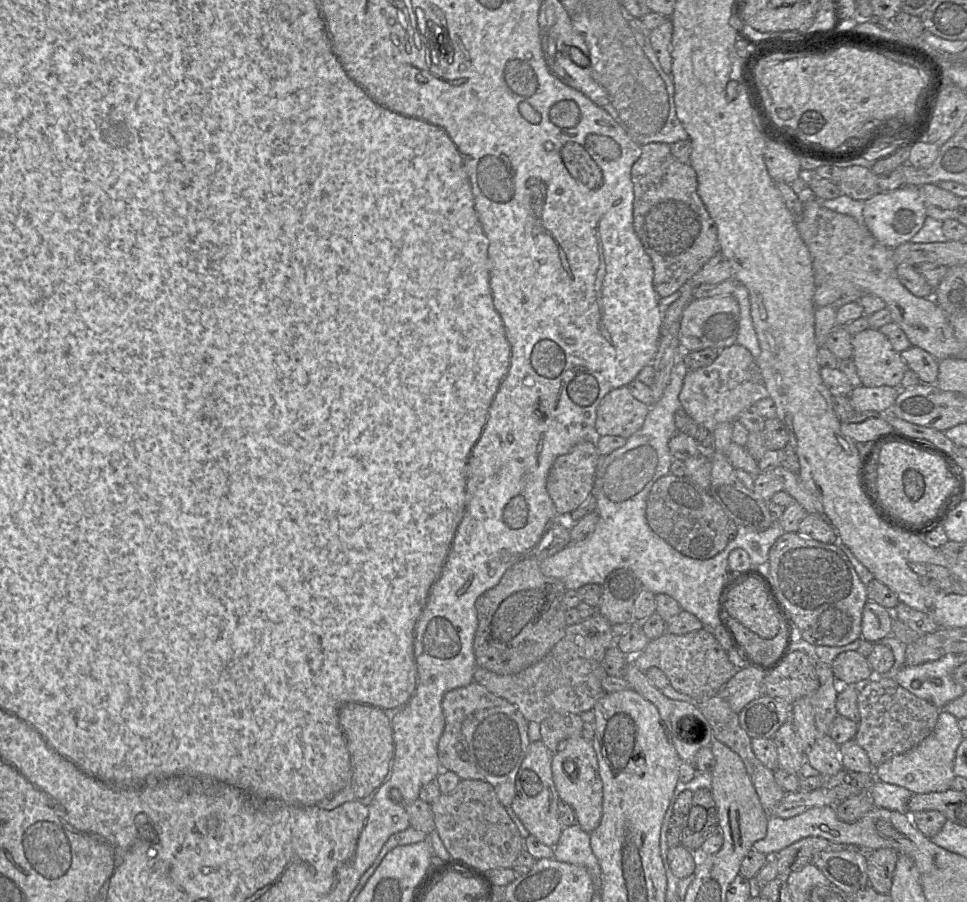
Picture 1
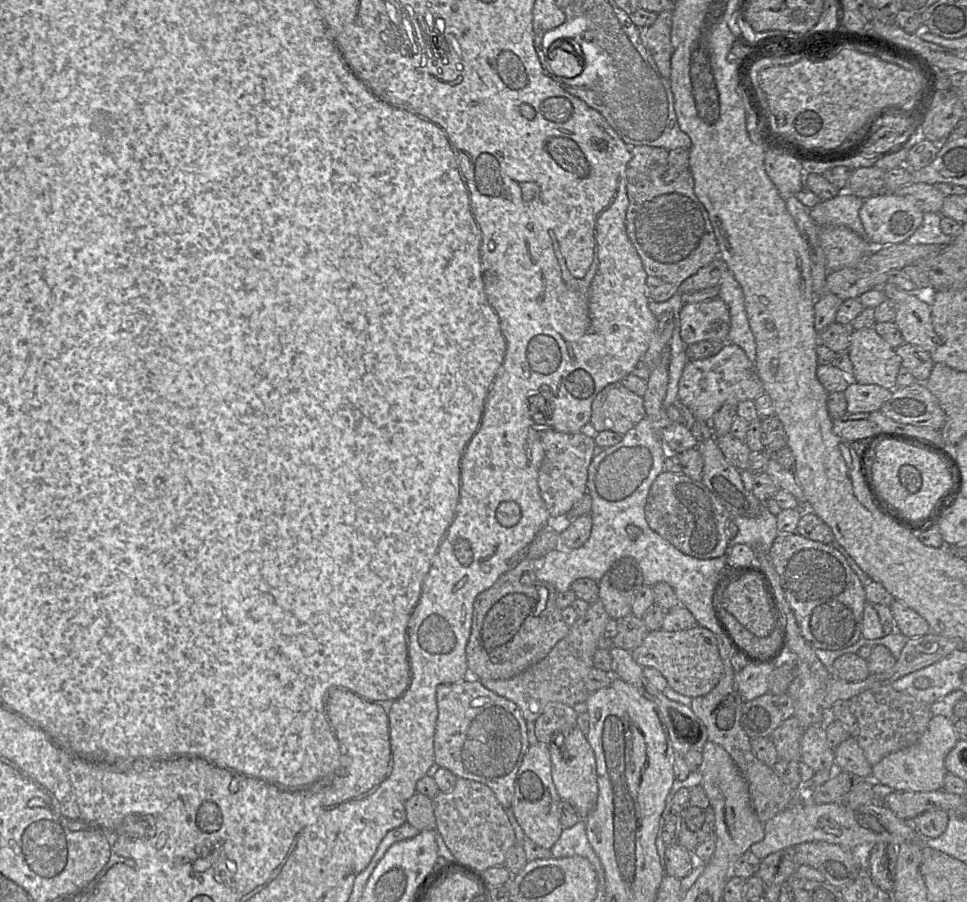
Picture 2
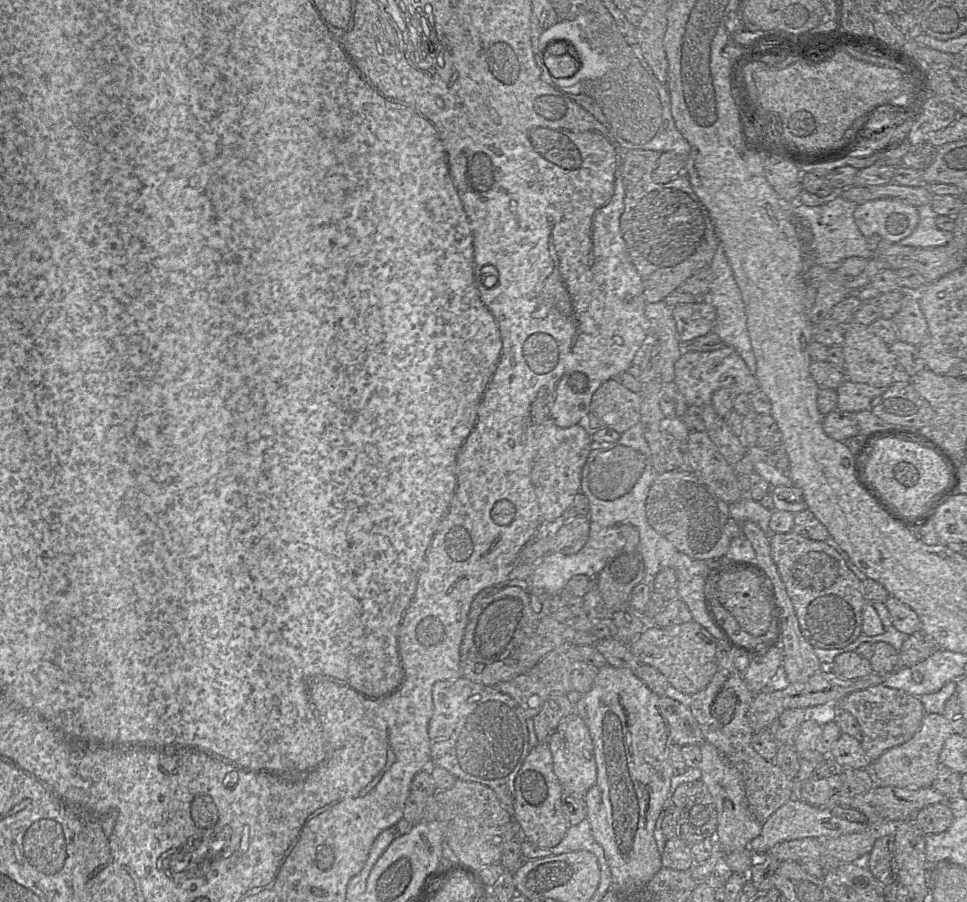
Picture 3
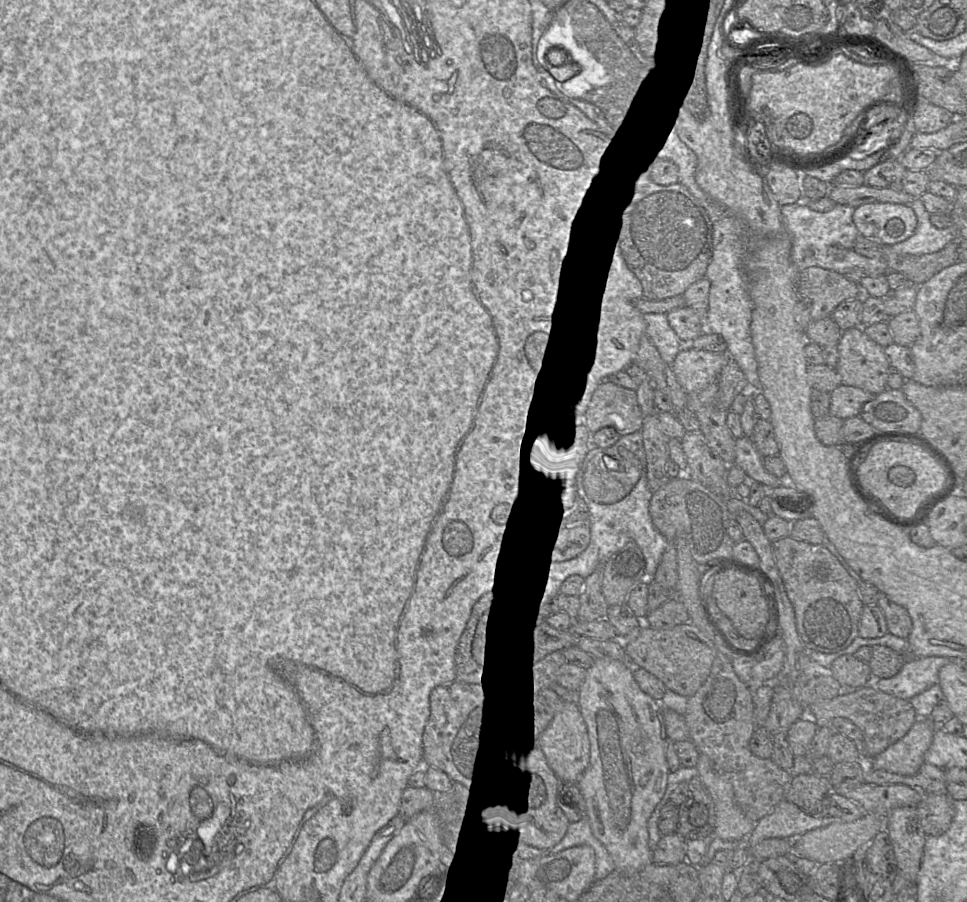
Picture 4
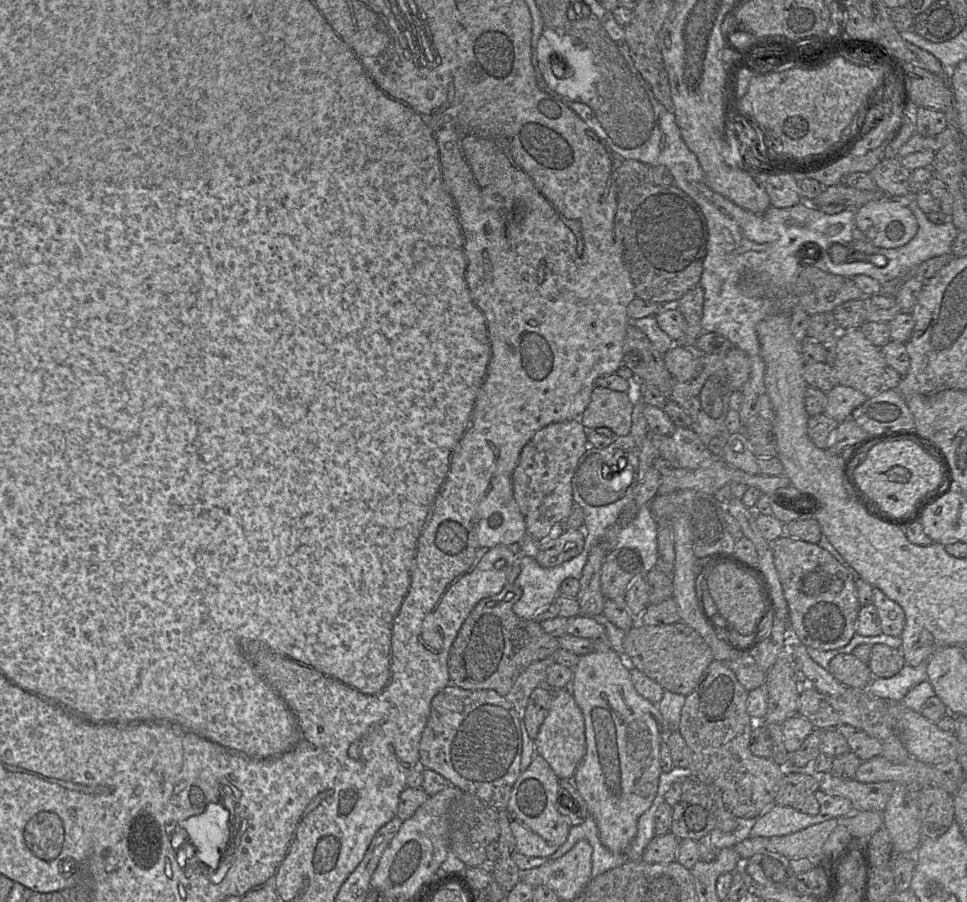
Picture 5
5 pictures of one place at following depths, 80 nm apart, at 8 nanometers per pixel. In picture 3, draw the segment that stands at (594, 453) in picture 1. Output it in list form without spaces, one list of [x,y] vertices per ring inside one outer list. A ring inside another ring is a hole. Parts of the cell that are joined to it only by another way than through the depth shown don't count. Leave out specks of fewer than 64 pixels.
[[[532,421],[534,424],[535,457],[531,481],[535,489],[542,519],[553,522],[561,517],[581,493],[583,467],[592,450],[591,433],[584,426],[557,427],[553,421]]]

